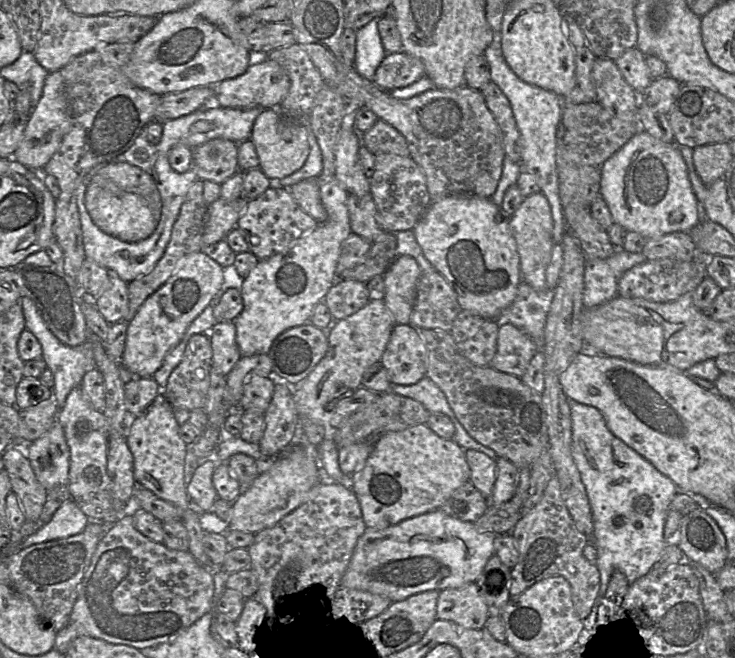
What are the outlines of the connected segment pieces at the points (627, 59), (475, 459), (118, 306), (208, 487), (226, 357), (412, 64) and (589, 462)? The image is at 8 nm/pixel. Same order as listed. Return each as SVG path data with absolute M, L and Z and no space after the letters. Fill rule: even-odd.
M633 48L624 52L615 63L625 81L642 98L652 82L646 56L638 48Z
M465 450L465 456L471 470L470 481L489 501L498 476L496 461L477 450Z
M110 273L108 288L95 300L98 311L111 325L125 319L128 304L128 283Z
M213 458L202 463L194 472L192 480L187 486L187 493L196 508L209 513L218 497L212 483L213 472L220 462Z
M234 321L216 322L209 337L213 351L212 369L227 377L242 358L236 341Z
M405 52L387 54L377 68L373 82L381 89L391 92L407 87L425 77L424 63Z
M570 399L569 406L572 418L572 455L591 505L594 531L590 542L597 548L597 568L600 572L598 599L590 615L583 620L584 630L588 634L596 624L600 600L607 592L613 572L622 572L631 585L646 575L660 559L667 546L664 526L669 505L679 493L679 488L617 438L608 429L599 410ZM616 517L620 518L619 525L614 524ZM636 523L642 526L636 528Z

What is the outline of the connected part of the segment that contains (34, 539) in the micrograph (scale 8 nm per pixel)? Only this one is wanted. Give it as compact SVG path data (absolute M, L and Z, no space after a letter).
M72 499L64 501L52 518L37 532L18 545L16 551L35 544L68 538L84 530L91 520Z

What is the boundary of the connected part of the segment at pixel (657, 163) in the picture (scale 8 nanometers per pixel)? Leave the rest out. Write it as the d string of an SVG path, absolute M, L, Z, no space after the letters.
M640 129L622 148L604 162L601 170L600 195L607 203L614 223L622 226L627 232L631 231L639 233L645 239L659 237L674 232L689 232L699 223L699 203L692 188L688 168L680 152L680 148L675 142L665 143L651 136L642 129Z

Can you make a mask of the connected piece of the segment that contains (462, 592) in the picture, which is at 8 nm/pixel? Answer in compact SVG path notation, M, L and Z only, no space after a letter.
M476 582L439 591L437 619L452 621L466 629L482 629L489 618L487 603Z

